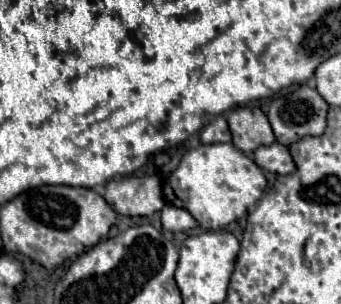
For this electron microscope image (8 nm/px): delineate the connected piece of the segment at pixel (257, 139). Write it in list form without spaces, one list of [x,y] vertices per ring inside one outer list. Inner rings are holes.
[[[240,106],[228,114],[232,142],[244,154],[252,154],[258,146],[268,146],[276,140],[266,114],[256,106]]]

